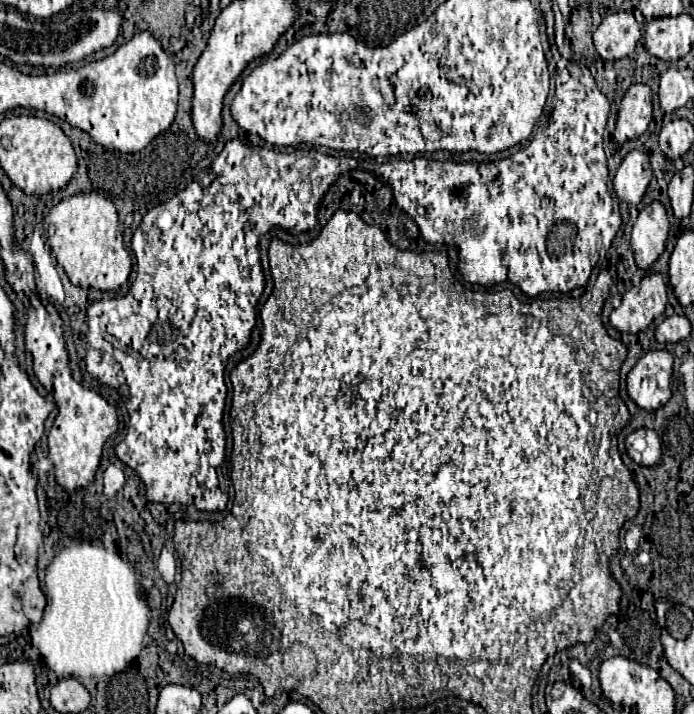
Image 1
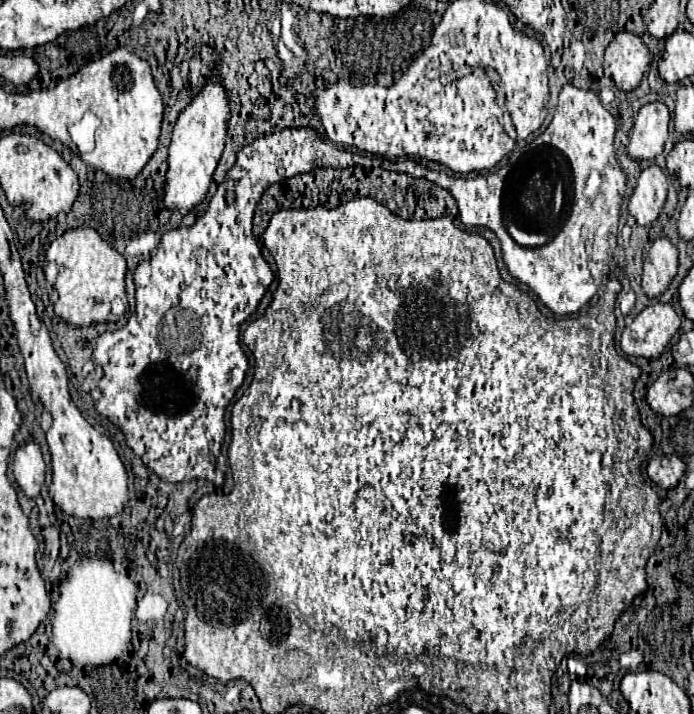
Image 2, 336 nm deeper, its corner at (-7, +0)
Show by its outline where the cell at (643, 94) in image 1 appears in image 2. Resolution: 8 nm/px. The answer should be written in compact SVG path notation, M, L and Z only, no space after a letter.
M663 102L645 104L639 110L635 126L629 134L629 156L635 160L653 160L663 152L667 142L669 110Z

